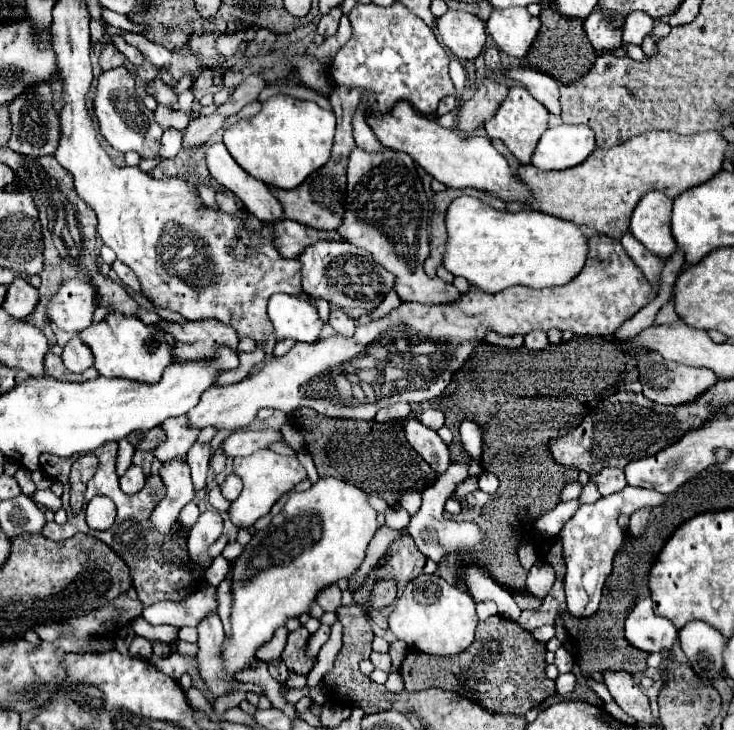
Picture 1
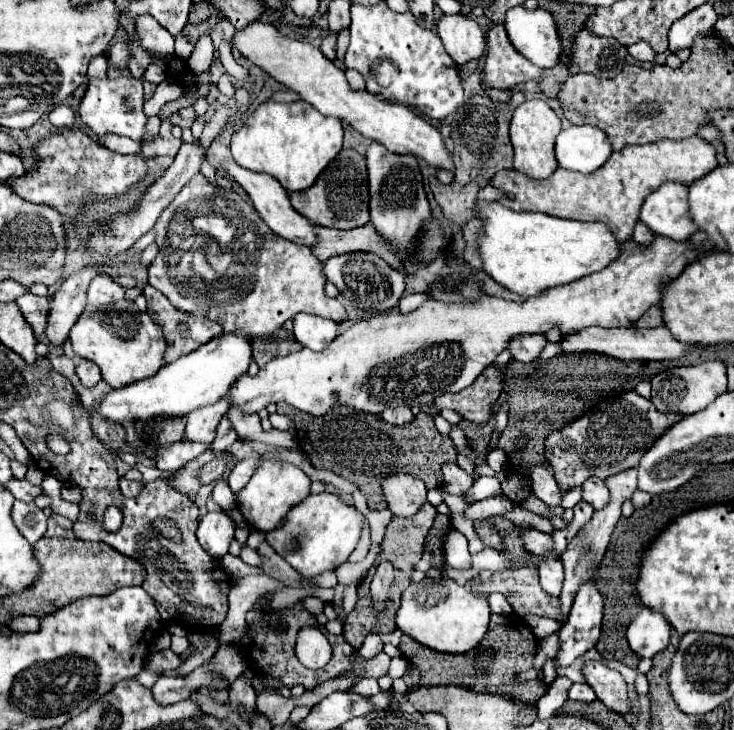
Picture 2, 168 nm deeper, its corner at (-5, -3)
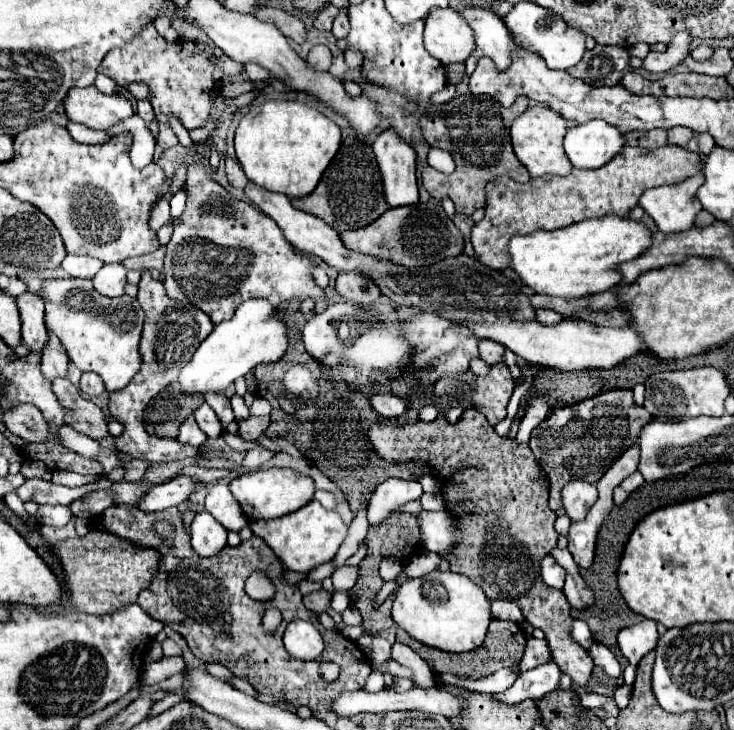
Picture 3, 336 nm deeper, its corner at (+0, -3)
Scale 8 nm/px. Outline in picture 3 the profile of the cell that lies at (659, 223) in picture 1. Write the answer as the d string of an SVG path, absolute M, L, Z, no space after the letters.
M699 171L681 183L647 189L639 199L639 205L653 217L659 231L687 231L703 209L697 199L697 189L705 181L703 177L703 171Z

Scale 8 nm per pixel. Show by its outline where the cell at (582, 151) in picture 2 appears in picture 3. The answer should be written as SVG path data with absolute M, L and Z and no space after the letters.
M589 121L571 127L565 137L565 153L577 169L599 169L625 145L625 135L605 121Z

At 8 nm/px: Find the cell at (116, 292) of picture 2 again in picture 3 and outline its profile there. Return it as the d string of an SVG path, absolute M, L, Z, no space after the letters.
M119 263L103 265L99 273L93 277L95 289L105 297L121 297L125 283L127 283L127 269Z

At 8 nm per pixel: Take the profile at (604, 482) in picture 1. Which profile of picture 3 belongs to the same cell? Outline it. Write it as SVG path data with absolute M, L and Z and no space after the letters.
M569 481L563 487L563 509L571 521L583 521L595 501L597 501L595 485L589 485L585 481Z

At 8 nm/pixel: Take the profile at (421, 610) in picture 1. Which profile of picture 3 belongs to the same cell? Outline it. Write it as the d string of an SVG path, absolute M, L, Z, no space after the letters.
M431 571L419 579L407 579L393 601L393 621L413 639L449 653L465 653L481 647L491 623L491 603L469 577L453 571Z

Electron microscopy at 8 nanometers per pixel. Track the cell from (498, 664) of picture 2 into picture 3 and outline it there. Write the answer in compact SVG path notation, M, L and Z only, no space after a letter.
M493 619L493 621L491 621L485 643L483 643L479 649L469 651L469 653L447 653L447 651L429 647L429 645L423 645L423 643L415 641L413 637L409 637L409 633L403 631L403 629L397 629L397 641L399 641L399 643L405 643L405 645L409 645L409 647L413 647L413 649L427 661L427 665L431 667L431 671L433 671L435 675L441 675L441 673L455 673L455 675L469 677L469 679L483 679L483 677L493 675L495 671L499 671L499 669L503 669L503 667L517 665L517 663L521 661L521 655L523 655L523 651L525 651L525 643L527 643L525 633L523 633L523 629L521 629L517 623L499 621L499 619Z

